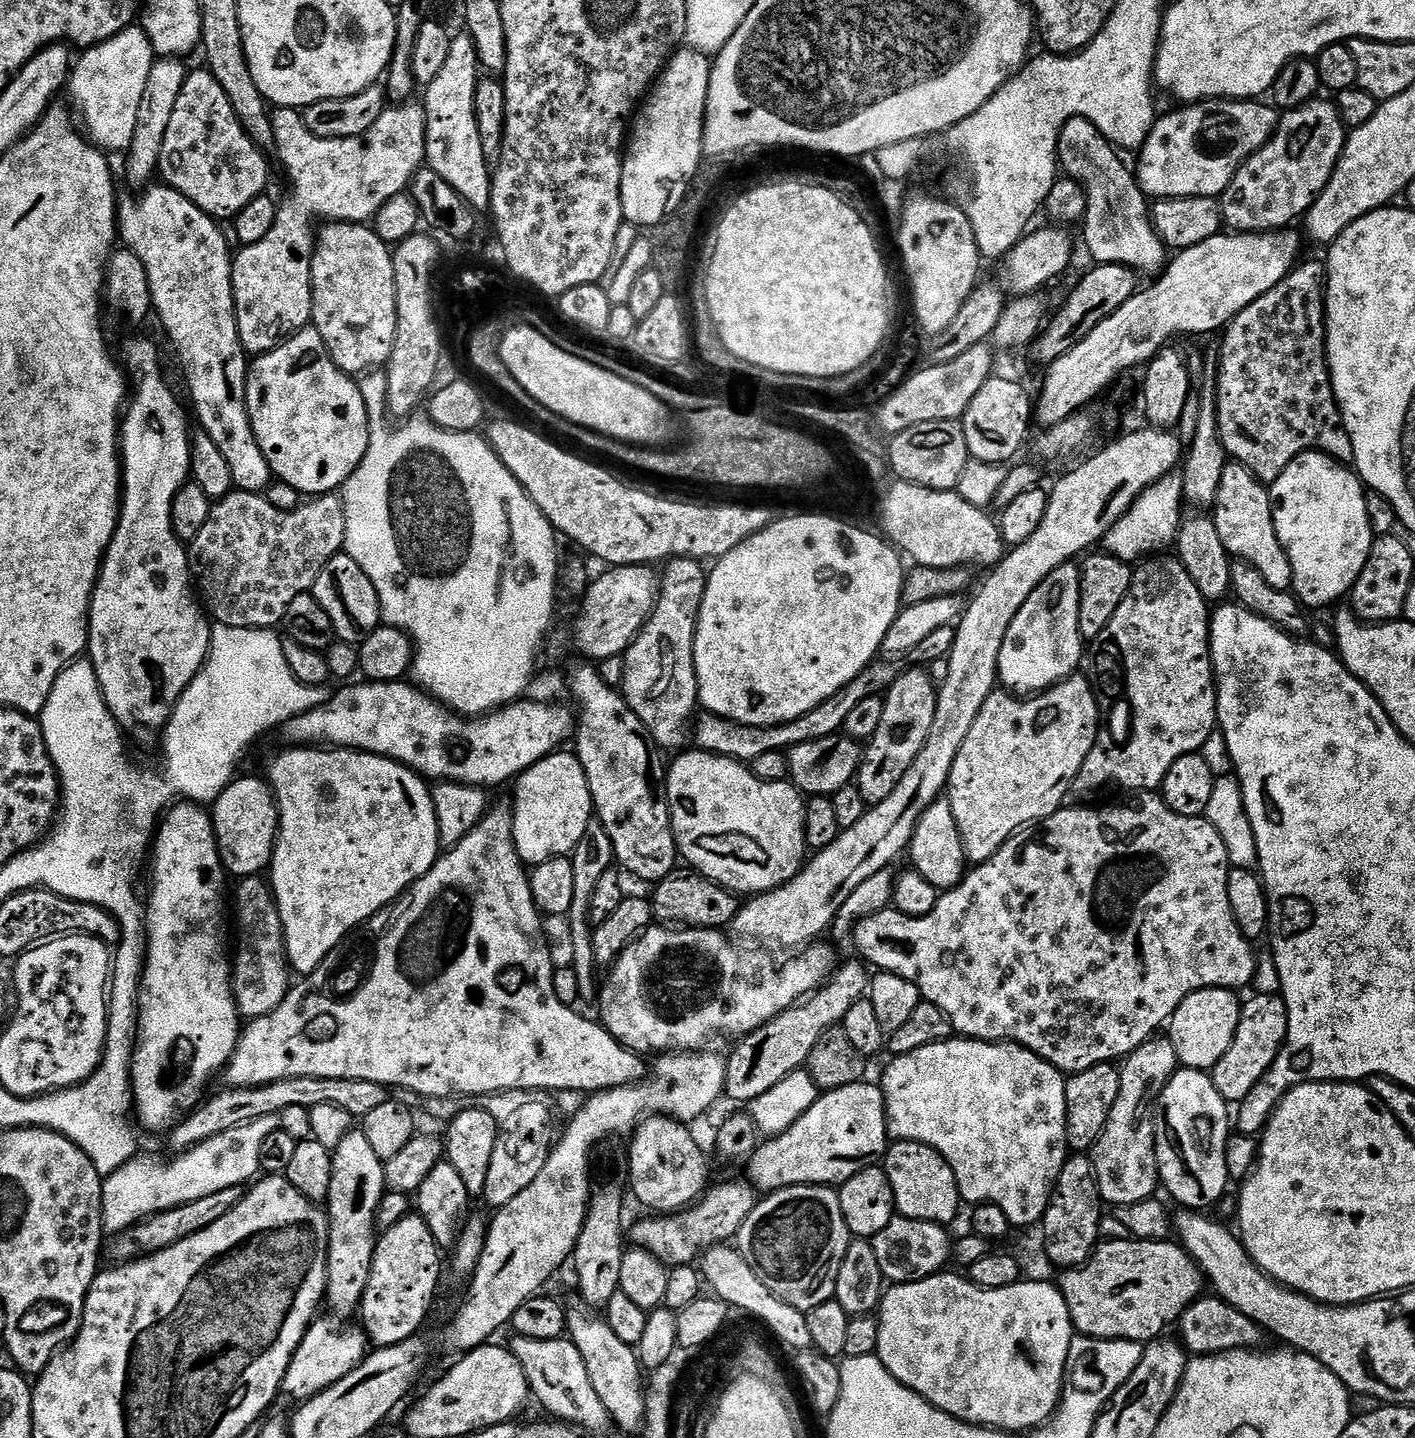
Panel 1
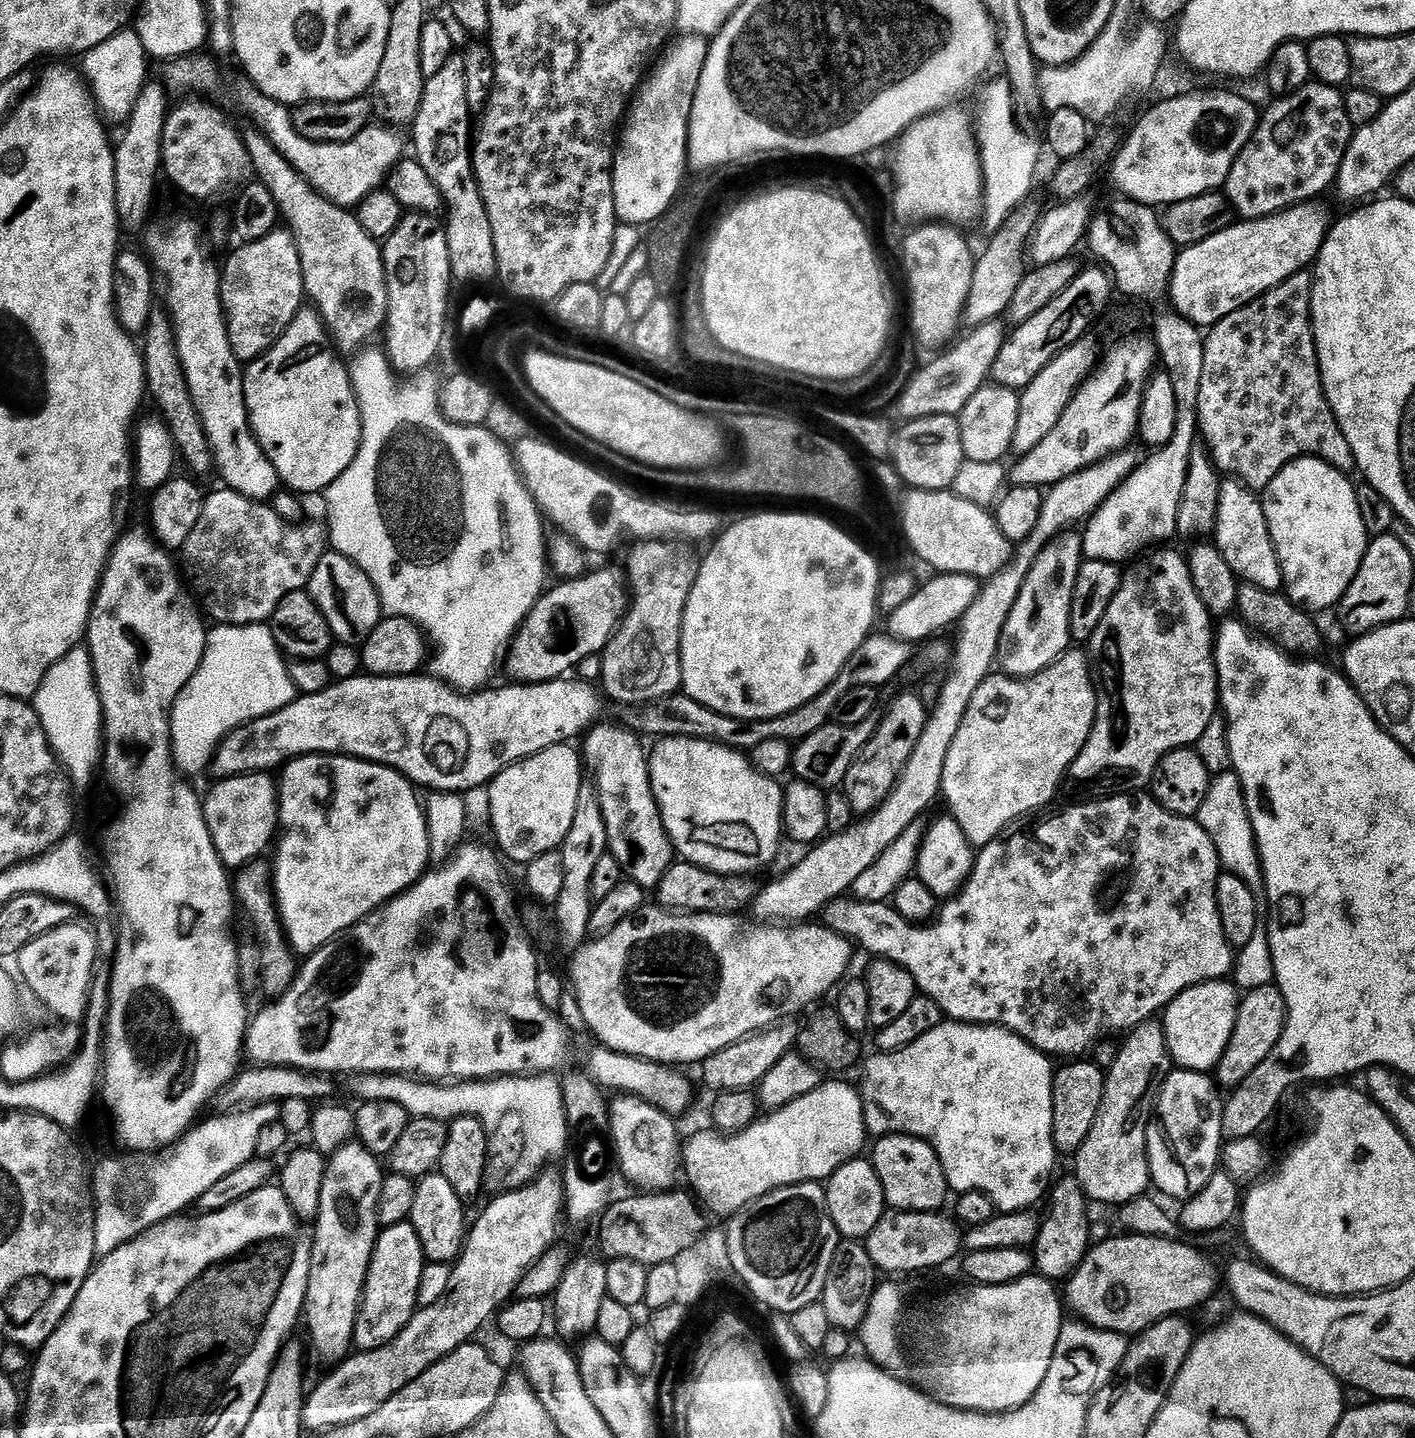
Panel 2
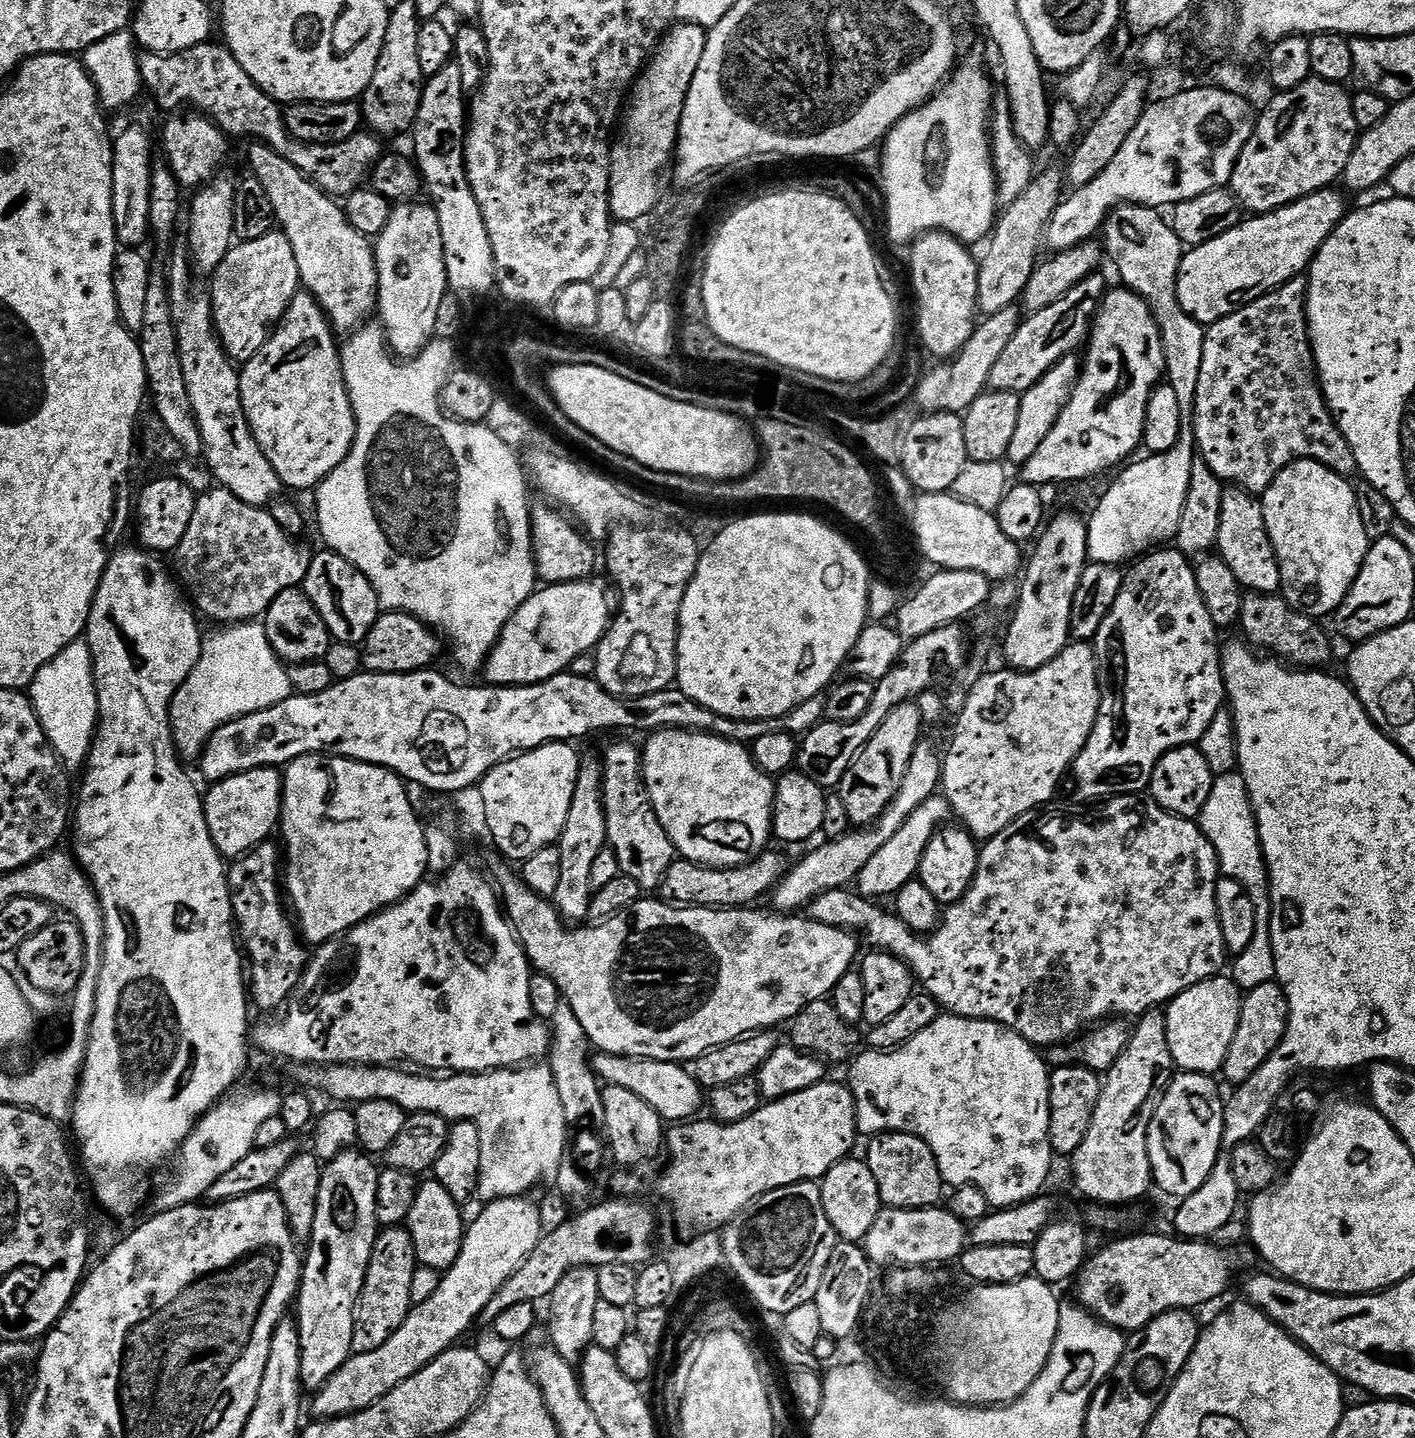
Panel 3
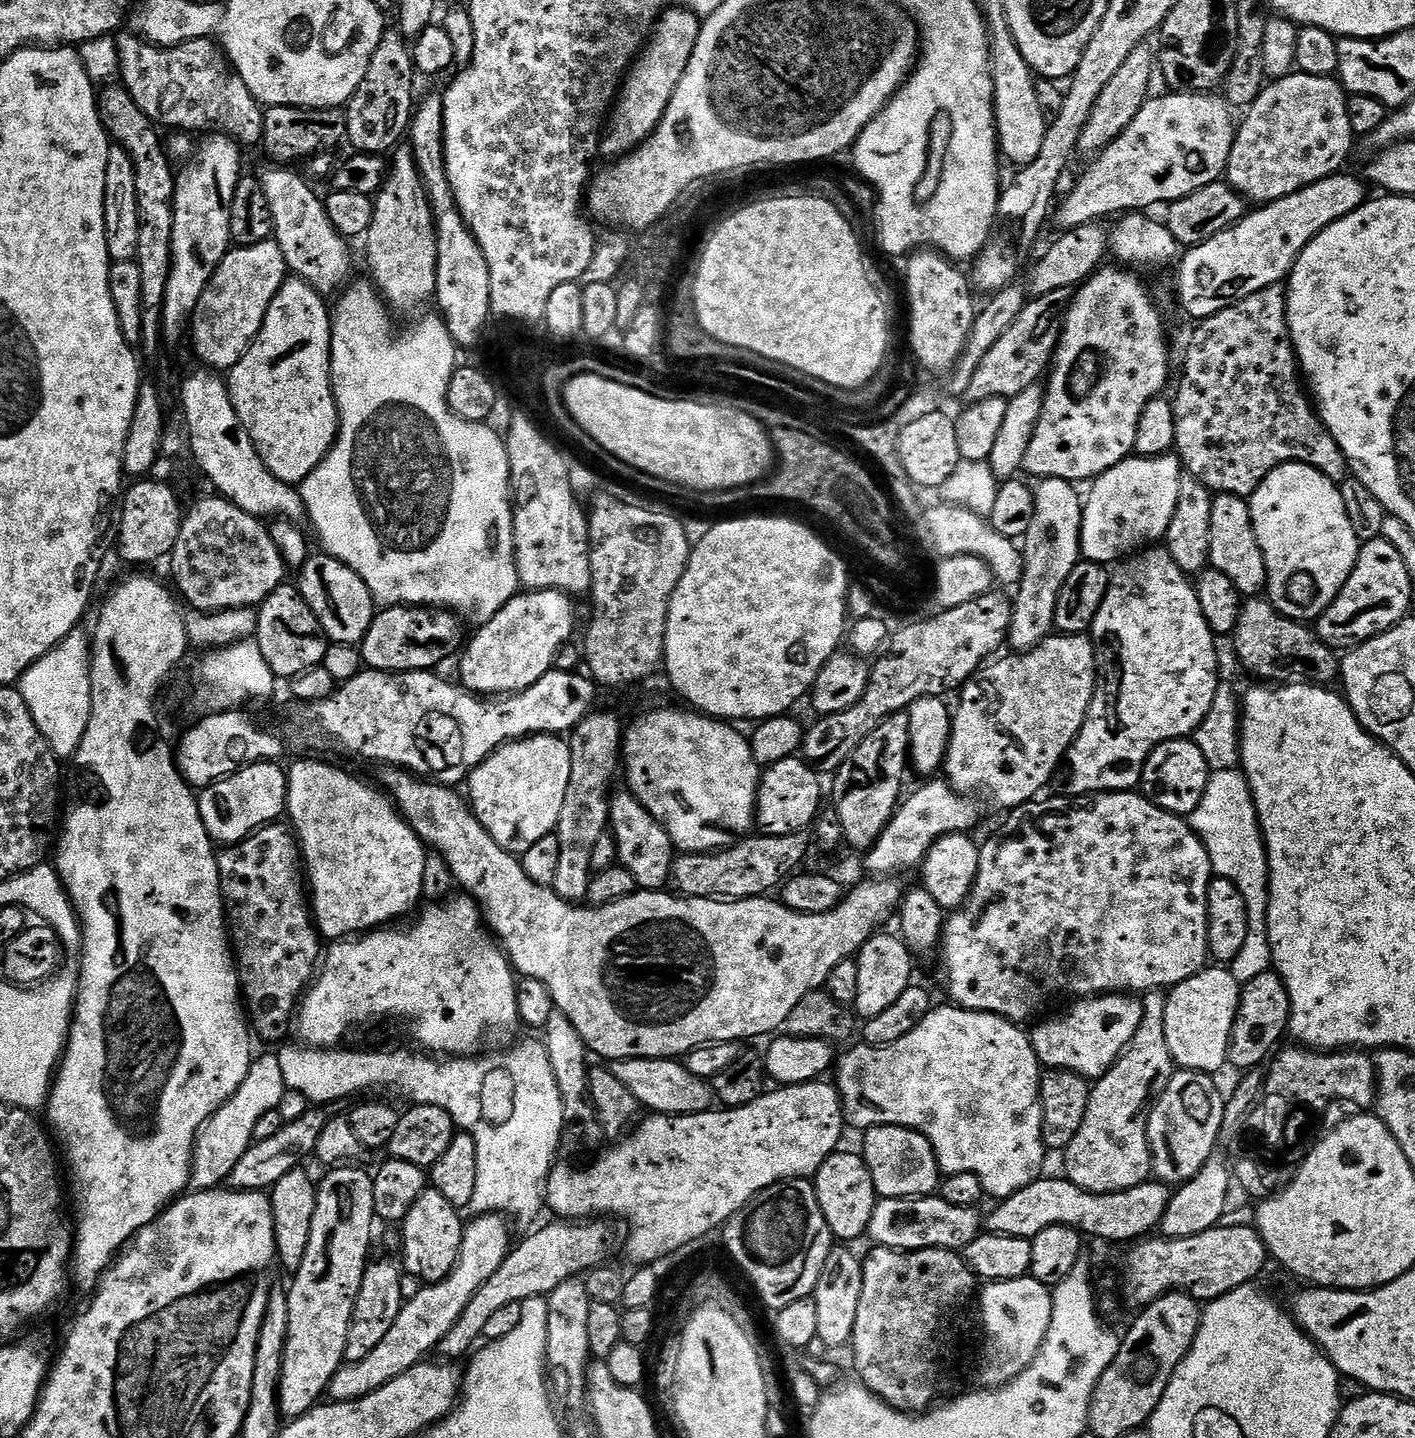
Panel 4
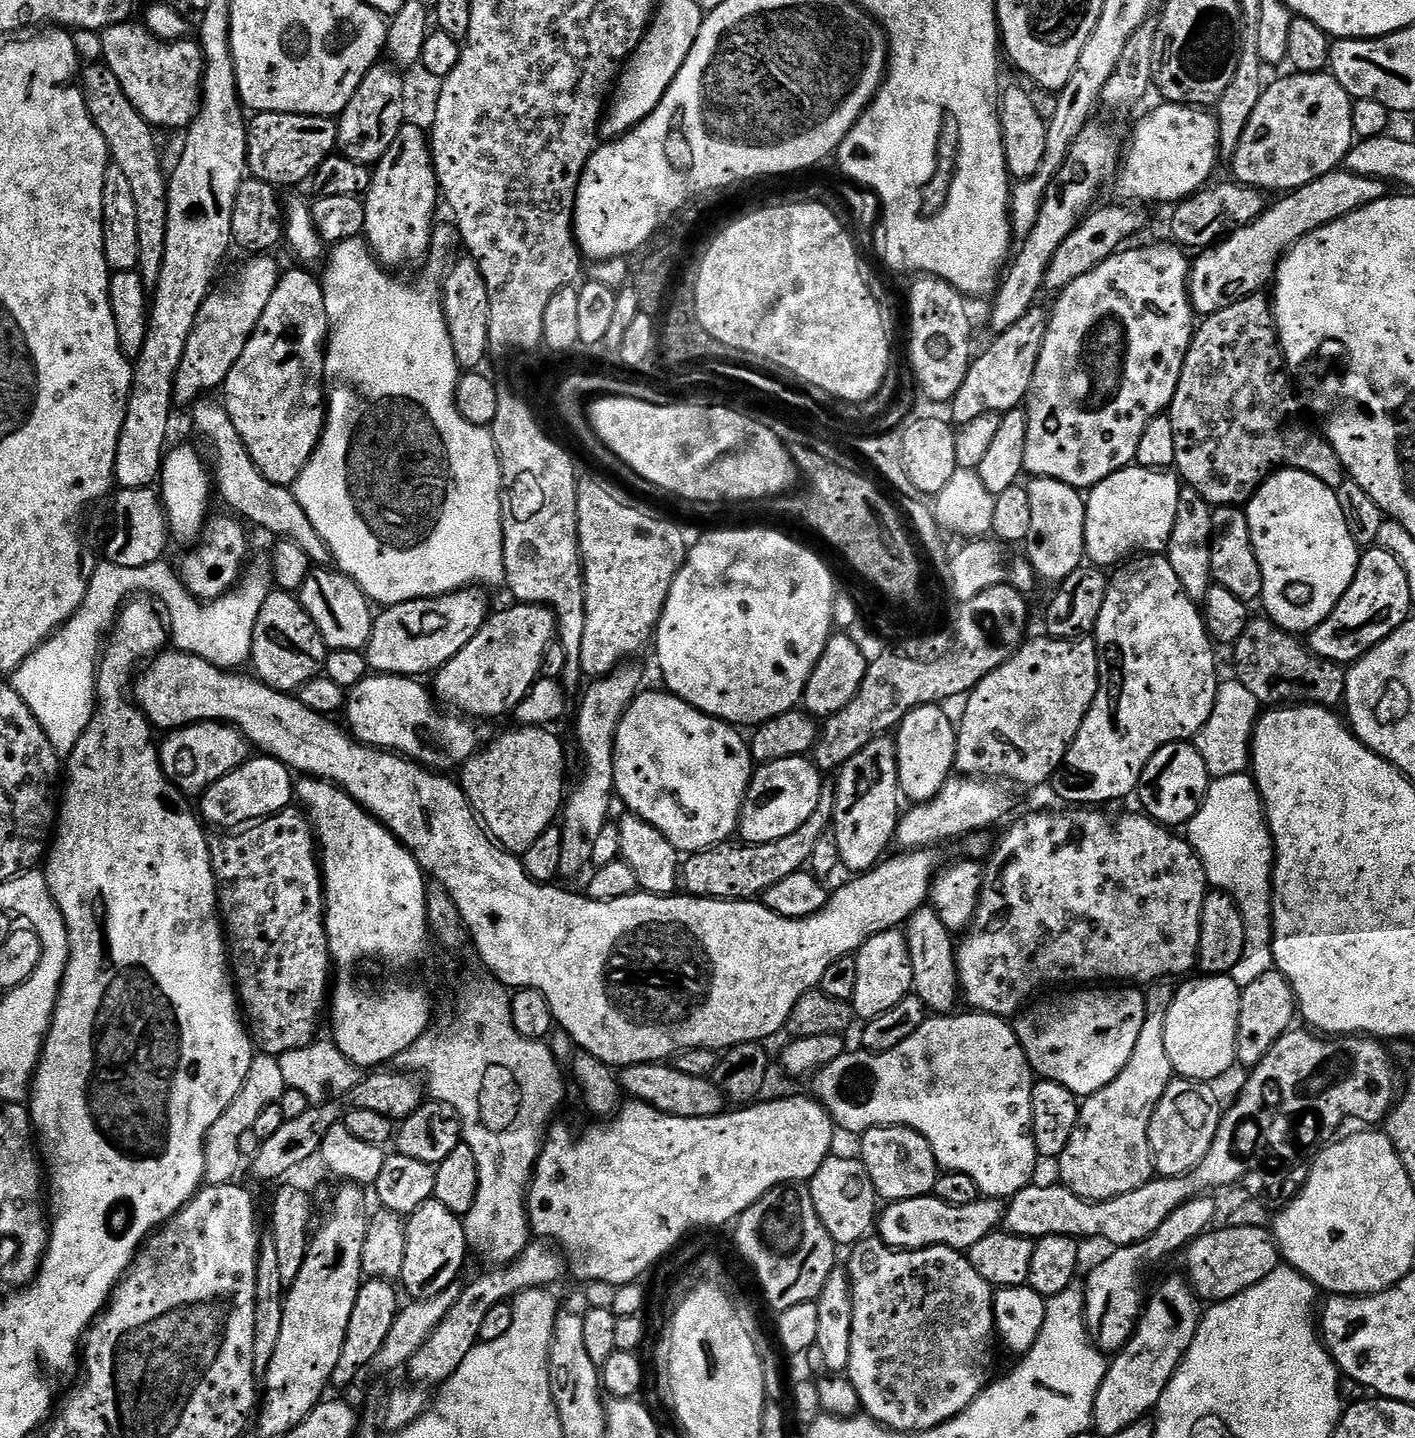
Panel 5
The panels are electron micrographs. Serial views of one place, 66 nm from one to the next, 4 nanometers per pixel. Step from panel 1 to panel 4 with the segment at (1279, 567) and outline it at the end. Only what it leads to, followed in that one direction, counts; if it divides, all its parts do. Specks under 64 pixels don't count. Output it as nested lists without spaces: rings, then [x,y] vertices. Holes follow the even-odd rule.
[[[1217,495],[1213,499],[1210,510],[1210,564],[1230,578],[1241,597],[1256,598],[1267,589],[1266,562],[1262,558],[1258,538],[1254,538],[1254,526],[1245,497]]]

